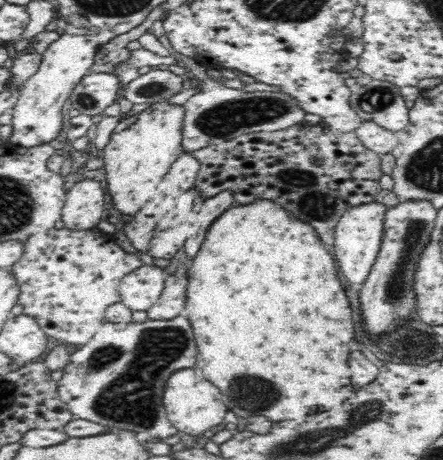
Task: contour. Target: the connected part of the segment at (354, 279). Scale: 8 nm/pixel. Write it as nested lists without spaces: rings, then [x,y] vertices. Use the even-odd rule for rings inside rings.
[[[375,201],[349,208],[341,215],[334,232],[334,260],[342,276],[352,284],[363,284],[368,278],[371,266],[376,262],[382,245],[387,207]]]

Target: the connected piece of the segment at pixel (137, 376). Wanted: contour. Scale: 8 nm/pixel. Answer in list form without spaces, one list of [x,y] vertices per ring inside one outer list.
[[[176,316],[172,320],[152,320],[148,319],[142,323],[130,322],[128,324],[124,323],[113,323],[106,322],[98,329],[97,333],[89,340],[88,343],[82,345],[82,347],[71,354],[70,362],[62,368],[62,377],[57,382],[57,390],[59,393],[59,399],[67,404],[70,412],[78,418],[84,418],[84,420],[91,420],[96,422],[96,424],[102,424],[102,426],[108,426],[109,429],[122,429],[127,431],[142,432],[147,430],[152,436],[158,438],[164,438],[167,436],[172,436],[173,434],[179,433],[175,426],[168,420],[168,415],[166,414],[164,403],[162,398],[164,395],[164,388],[166,380],[173,372],[192,368],[194,362],[196,362],[198,356],[198,349],[195,343],[195,336],[193,333],[193,328],[191,327],[188,318]]]

